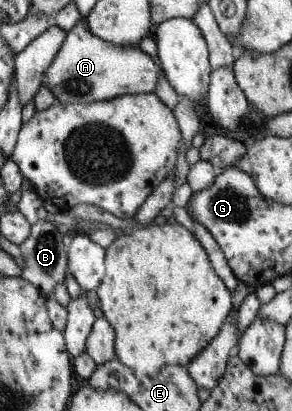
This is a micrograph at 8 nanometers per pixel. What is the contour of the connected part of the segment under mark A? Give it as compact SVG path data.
M81 18L66 33L55 59L44 71L41 84L44 83L51 90L56 101L61 103L89 103L101 100L110 100L122 95L143 95L154 93L157 75L161 72L161 66L139 47L114 46L91 34L83 26Z

